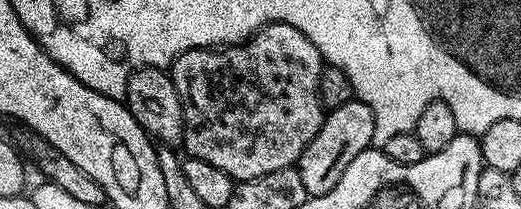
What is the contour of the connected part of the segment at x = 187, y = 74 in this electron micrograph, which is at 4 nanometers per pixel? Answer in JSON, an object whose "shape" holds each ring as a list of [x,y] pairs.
{"shape":[[[280,21],[275,22],[274,25],[266,25],[264,29],[259,30],[250,39],[234,47],[220,49],[212,47],[185,51],[181,56],[175,58],[173,68],[169,73],[172,81],[175,82],[176,93],[184,111],[182,152],[187,157],[205,159],[205,163],[213,163],[213,167],[217,167],[220,171],[225,171],[225,175],[229,175],[234,182],[257,179],[261,175],[269,175],[269,171],[292,168],[298,162],[299,156],[305,151],[305,147],[309,147],[313,135],[317,135],[317,131],[321,131],[321,123],[325,116],[325,106],[319,97],[319,76],[324,64],[325,62],[320,57],[317,47],[313,47],[313,43],[309,43],[309,39],[305,39],[305,35],[301,35],[301,31],[297,31],[297,27],[286,25]]]}

